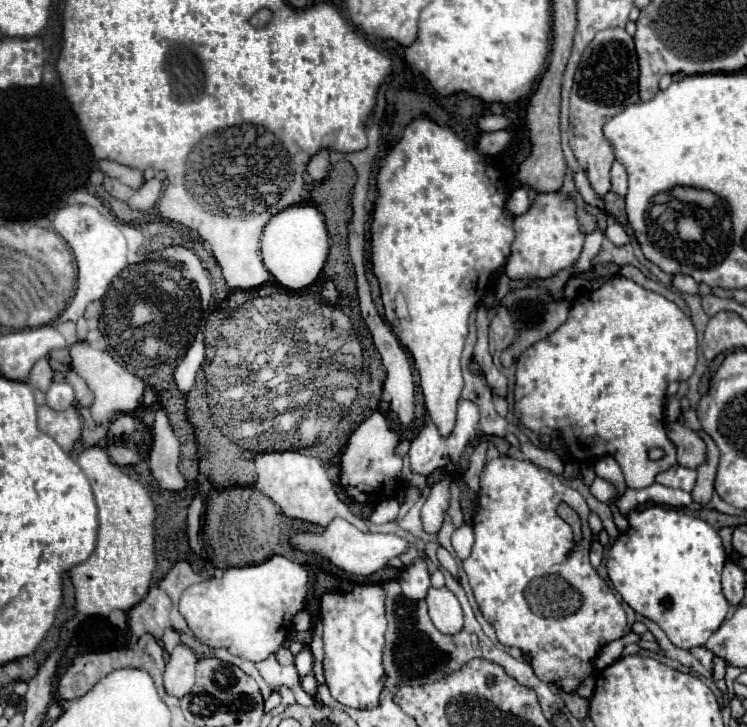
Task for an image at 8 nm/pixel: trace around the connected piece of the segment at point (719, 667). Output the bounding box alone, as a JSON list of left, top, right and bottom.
[712,657,728,697]

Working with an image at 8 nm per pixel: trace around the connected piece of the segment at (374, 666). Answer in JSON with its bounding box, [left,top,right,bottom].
[320,585,386,709]

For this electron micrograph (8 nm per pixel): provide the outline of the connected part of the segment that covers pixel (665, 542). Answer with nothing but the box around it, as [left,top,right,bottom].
[608,505,730,649]

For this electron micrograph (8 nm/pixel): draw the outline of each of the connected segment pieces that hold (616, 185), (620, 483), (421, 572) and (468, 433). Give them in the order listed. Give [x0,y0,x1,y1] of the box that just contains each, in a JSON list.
[[612,161,628,195],[596,455,626,489],[400,559,430,601],[408,399,480,475]]

